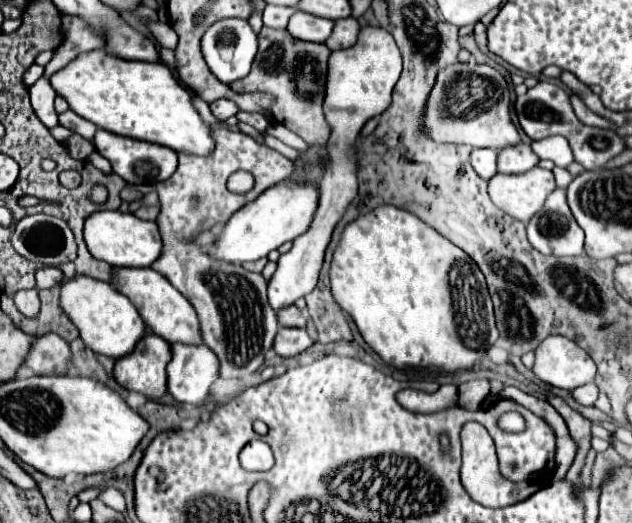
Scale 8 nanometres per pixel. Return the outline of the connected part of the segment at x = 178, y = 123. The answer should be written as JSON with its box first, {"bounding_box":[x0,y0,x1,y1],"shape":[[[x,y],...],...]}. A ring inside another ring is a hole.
{"bounding_box":[51,50,215,156],"shape":[[[95,50],[89,54],[77,56],[69,66],[59,70],[51,86],[61,94],[67,102],[69,108],[77,114],[81,114],[85,120],[93,122],[97,128],[103,128],[107,132],[135,138],[135,140],[145,140],[153,144],[167,146],[175,150],[177,154],[193,154],[193,156],[209,156],[215,150],[215,140],[211,134],[211,128],[201,120],[197,108],[193,106],[193,98],[189,90],[185,90],[169,72],[165,64],[159,62],[129,62],[117,56],[105,54],[105,50]]]}

